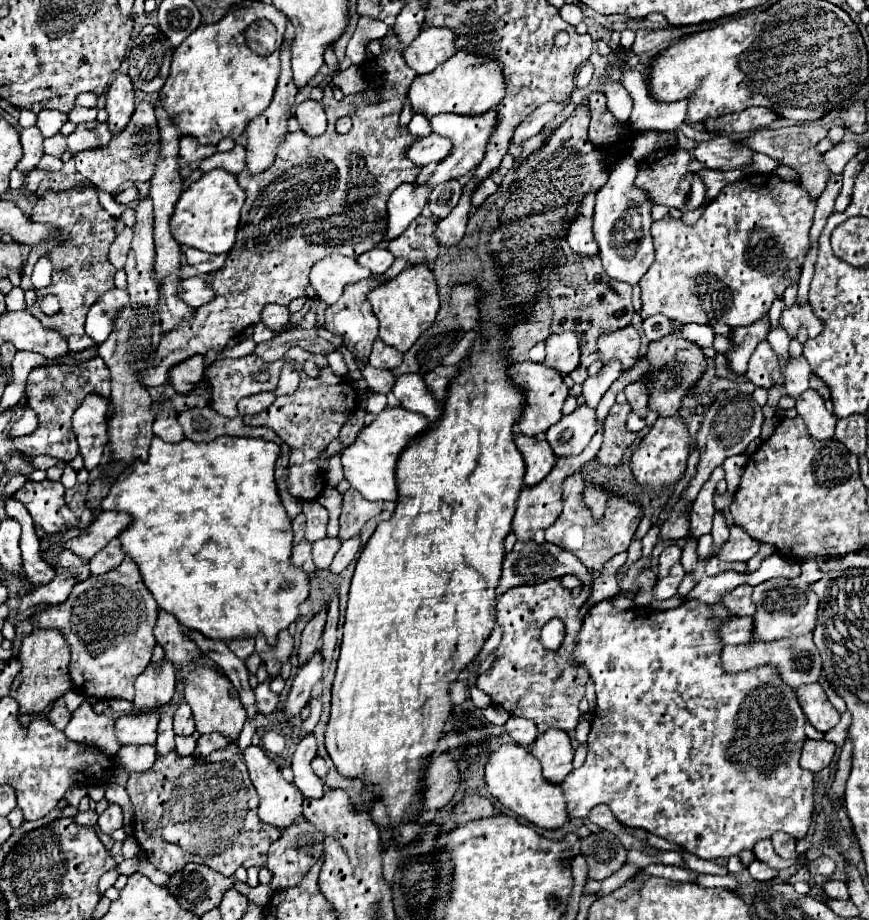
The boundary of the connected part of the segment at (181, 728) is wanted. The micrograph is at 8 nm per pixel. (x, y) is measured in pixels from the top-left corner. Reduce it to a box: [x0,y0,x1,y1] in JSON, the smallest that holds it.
[174,703,196,735]

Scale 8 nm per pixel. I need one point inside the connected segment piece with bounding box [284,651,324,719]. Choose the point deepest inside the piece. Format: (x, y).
(311, 671)

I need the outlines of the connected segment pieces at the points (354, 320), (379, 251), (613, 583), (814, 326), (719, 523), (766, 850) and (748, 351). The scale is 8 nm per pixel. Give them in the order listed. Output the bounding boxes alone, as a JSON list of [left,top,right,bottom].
[[326,277,384,363],[358,247,394,275],[590,551,636,605],[780,305,824,339],[712,513,728,557],[754,839,808,869],[726,319,768,377]]

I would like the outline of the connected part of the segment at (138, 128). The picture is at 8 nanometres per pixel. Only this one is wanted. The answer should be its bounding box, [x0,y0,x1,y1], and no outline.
[74,103,160,193]

